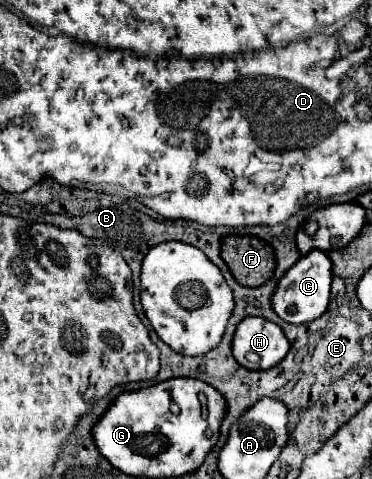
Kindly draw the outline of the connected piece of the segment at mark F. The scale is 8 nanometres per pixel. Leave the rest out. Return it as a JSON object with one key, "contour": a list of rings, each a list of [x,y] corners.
{"contour":[[[227,235],[221,239],[221,257],[237,283],[245,287],[263,285],[275,269],[273,247],[253,235]]]}

